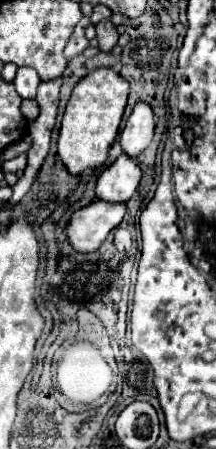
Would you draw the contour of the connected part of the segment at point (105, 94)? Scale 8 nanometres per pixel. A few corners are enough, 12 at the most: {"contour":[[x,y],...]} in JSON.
{"contour":[[95,68],[75,84],[57,140],[71,174],[107,160],[129,82]]}

